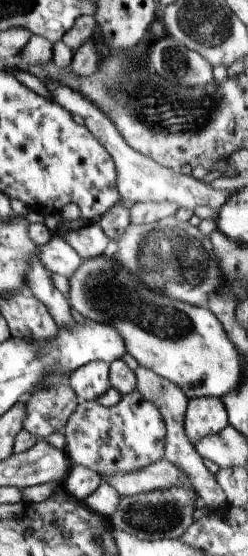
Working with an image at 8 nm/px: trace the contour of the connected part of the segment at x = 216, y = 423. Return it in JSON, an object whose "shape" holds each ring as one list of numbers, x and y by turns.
{"shape":[[217,397,190,399,184,418,185,434,193,446,196,440,221,432,230,422,224,402]]}

